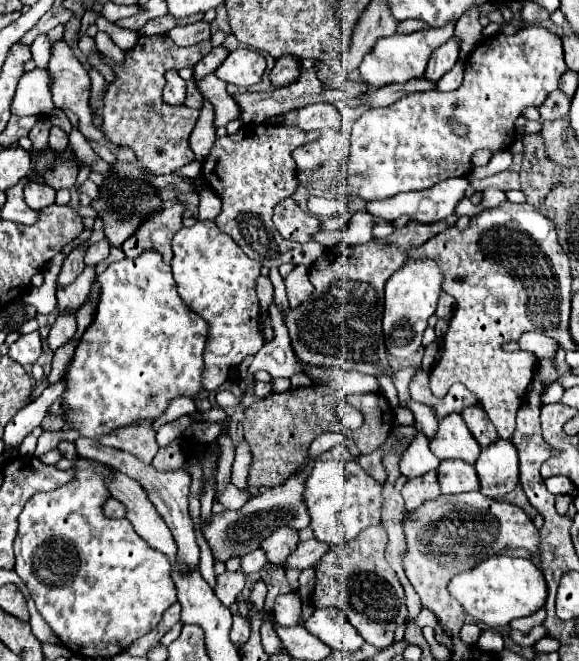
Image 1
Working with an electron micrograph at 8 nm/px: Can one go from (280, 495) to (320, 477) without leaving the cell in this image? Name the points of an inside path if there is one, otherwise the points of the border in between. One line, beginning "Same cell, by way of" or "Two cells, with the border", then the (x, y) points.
Two cells, with the border (310, 527), (309, 509), (306, 509), (304, 493), (306, 479), (309, 478), (316, 459)

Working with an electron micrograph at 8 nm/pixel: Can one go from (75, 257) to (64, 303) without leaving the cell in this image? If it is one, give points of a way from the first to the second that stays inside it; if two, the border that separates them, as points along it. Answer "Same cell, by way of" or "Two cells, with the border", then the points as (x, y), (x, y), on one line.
Two cells, with the border (58, 289), (68, 286), (69, 284), (72, 284), (77, 279), (77, 277), (83, 273), (83, 270), (85, 270), (86, 266)

